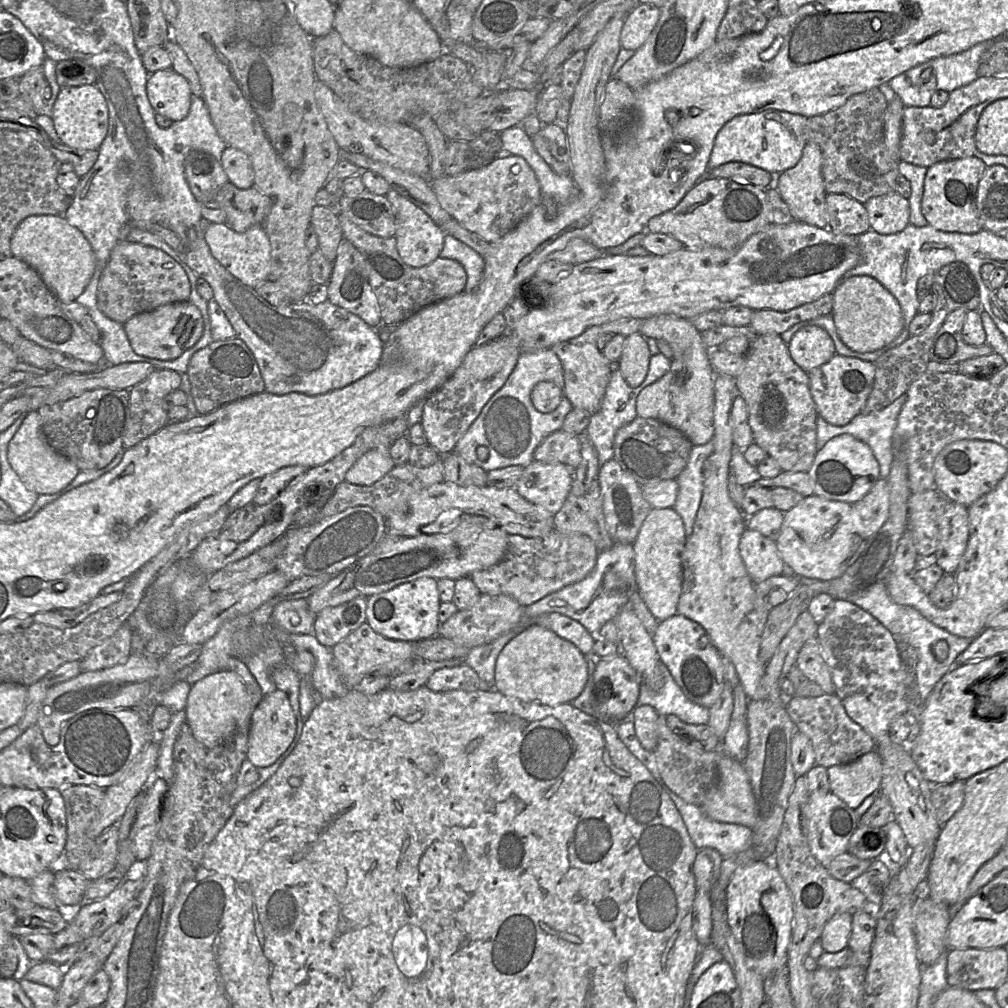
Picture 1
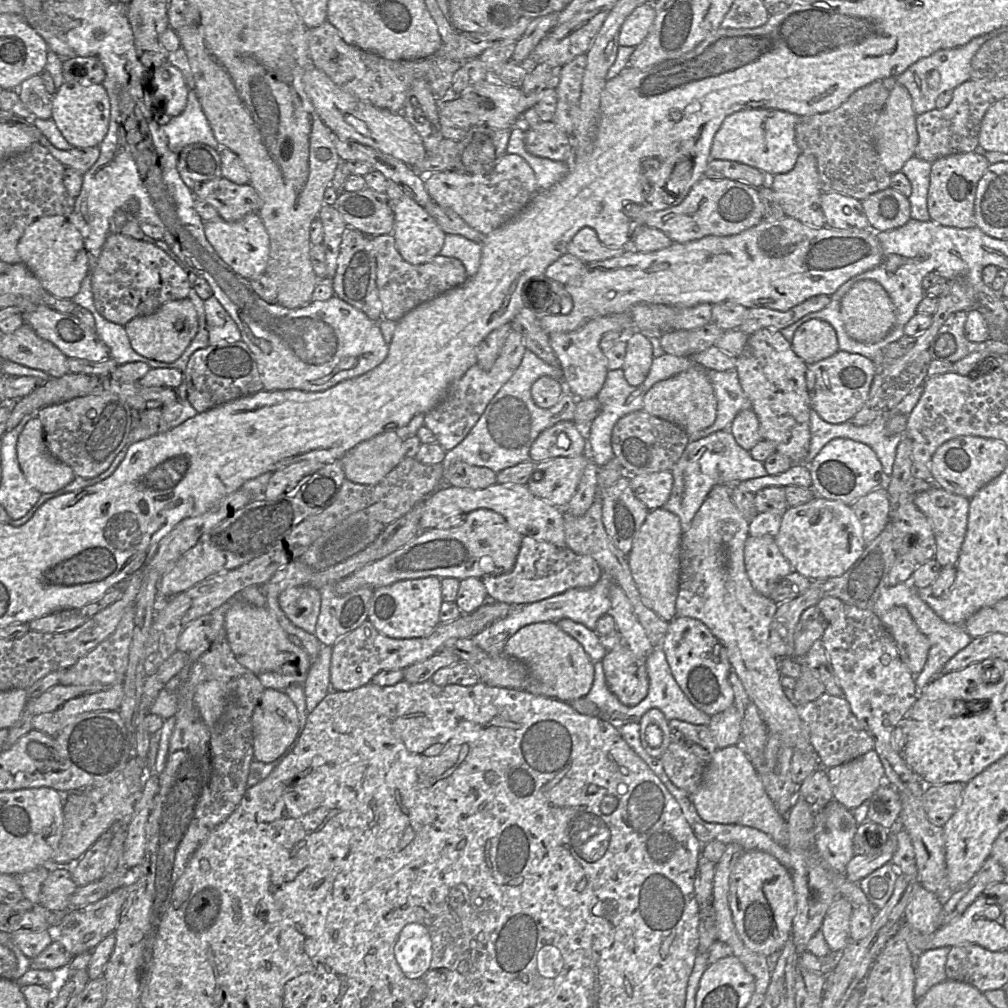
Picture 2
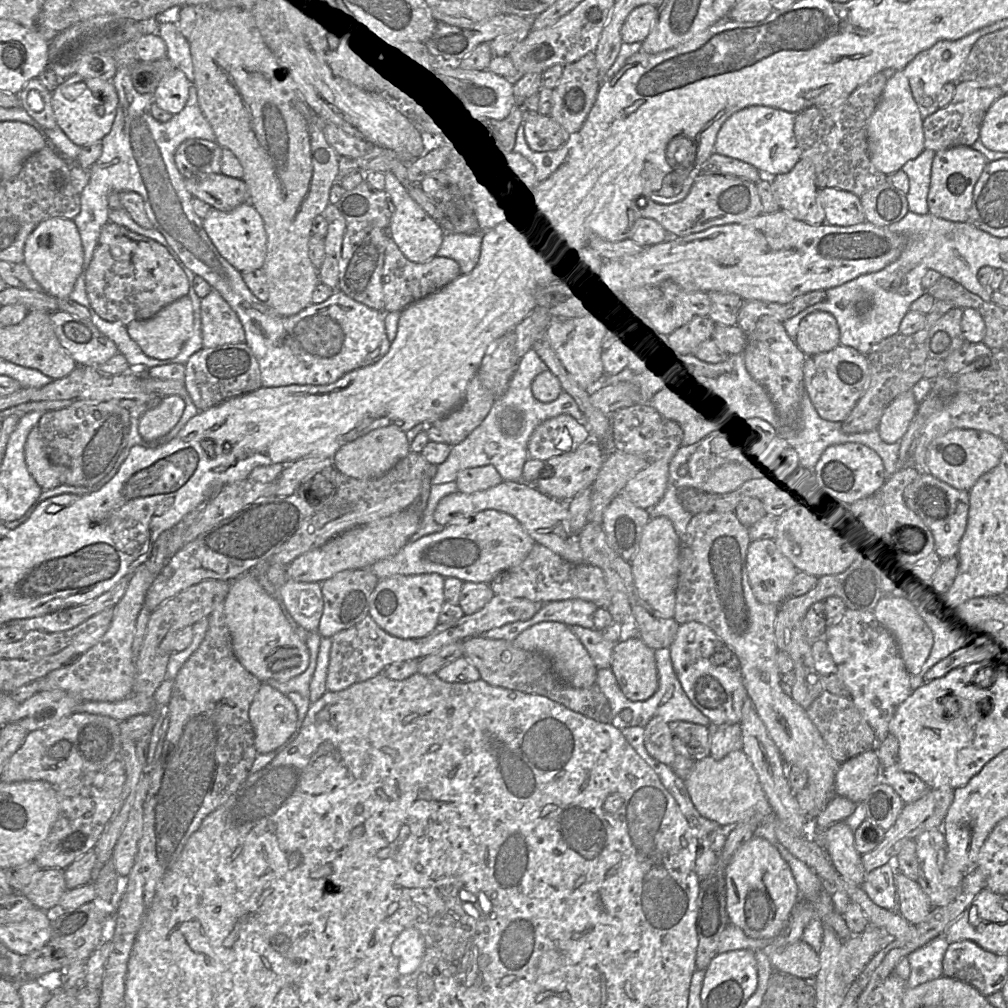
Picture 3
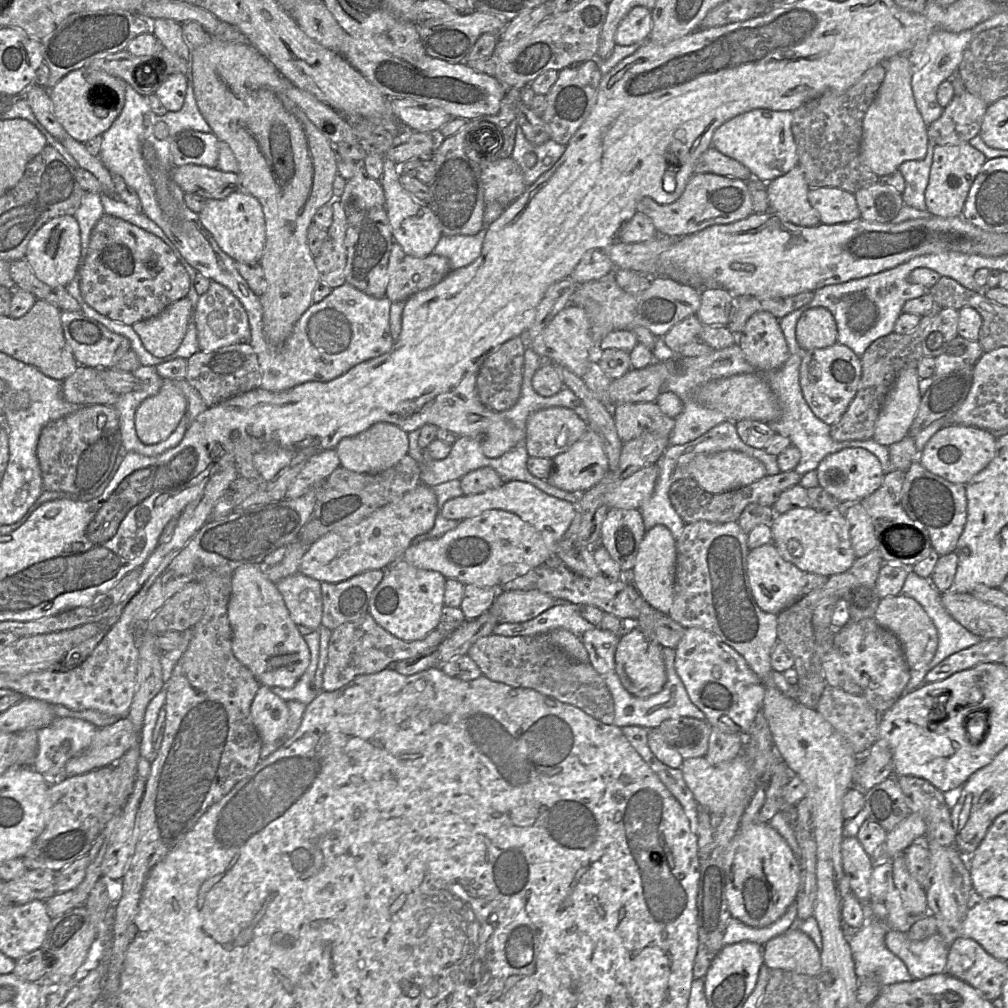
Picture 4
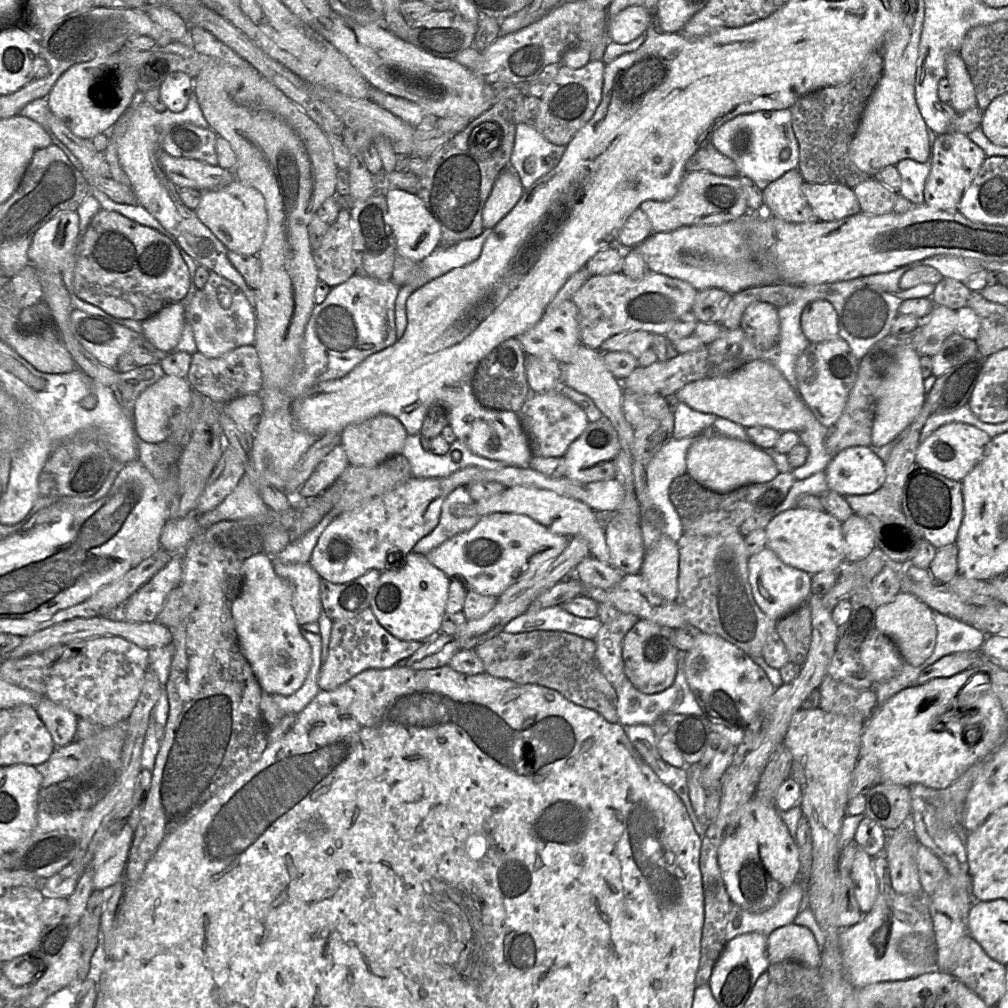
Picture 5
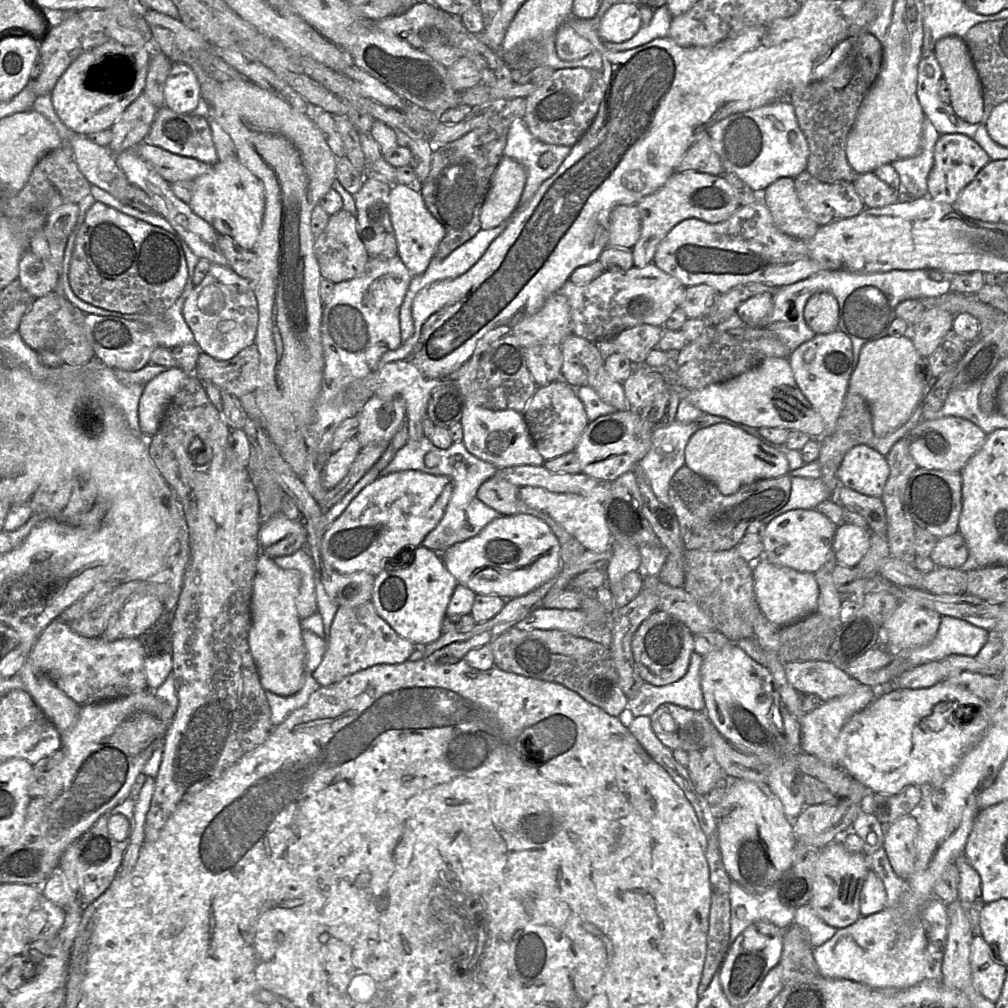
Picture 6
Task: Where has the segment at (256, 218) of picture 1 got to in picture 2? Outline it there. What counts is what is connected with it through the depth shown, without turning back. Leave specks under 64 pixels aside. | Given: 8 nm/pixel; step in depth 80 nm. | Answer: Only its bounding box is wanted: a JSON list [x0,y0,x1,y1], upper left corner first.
[193,177,261,222]

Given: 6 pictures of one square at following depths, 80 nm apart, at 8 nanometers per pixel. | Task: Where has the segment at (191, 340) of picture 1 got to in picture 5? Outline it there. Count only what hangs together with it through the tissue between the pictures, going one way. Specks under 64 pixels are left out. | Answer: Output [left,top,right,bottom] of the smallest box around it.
[142,303,185,352]

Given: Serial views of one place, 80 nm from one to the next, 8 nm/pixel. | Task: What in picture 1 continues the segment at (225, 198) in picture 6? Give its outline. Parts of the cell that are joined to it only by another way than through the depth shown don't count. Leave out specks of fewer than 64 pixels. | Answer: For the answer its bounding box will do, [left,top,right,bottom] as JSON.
[204,223,271,288]

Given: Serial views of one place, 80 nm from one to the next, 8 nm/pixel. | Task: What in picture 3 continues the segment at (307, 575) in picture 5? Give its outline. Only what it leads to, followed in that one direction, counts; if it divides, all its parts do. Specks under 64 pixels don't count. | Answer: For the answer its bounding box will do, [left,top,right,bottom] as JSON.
[280,580,323,632]

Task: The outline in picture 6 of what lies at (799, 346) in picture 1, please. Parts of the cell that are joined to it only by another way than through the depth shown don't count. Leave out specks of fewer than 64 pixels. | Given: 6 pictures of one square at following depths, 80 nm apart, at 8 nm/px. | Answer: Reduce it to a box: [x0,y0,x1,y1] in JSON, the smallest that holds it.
[803,292,838,335]

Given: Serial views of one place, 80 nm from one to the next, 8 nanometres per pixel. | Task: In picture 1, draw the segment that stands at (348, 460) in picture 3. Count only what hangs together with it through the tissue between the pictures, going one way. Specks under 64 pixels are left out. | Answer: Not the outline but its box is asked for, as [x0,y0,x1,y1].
[345,449,395,486]

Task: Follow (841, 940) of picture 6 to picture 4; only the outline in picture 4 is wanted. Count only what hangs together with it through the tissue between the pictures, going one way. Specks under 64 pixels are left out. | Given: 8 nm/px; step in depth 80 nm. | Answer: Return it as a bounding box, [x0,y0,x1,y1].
[847,862,916,986]

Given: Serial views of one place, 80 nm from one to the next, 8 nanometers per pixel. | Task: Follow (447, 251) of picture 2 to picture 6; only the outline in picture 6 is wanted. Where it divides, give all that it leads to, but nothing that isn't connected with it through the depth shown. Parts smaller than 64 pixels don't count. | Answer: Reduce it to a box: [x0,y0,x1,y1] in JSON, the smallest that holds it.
[415,221,507,285]

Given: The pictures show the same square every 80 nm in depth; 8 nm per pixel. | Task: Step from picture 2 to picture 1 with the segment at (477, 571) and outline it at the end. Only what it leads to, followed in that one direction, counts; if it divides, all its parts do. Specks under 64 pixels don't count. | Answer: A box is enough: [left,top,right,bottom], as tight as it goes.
[307,512,509,615]

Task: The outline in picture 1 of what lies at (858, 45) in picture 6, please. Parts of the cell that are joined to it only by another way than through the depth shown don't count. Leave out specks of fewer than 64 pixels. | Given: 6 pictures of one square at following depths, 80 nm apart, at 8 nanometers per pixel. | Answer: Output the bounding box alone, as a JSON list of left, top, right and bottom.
[804,88,899,204]

